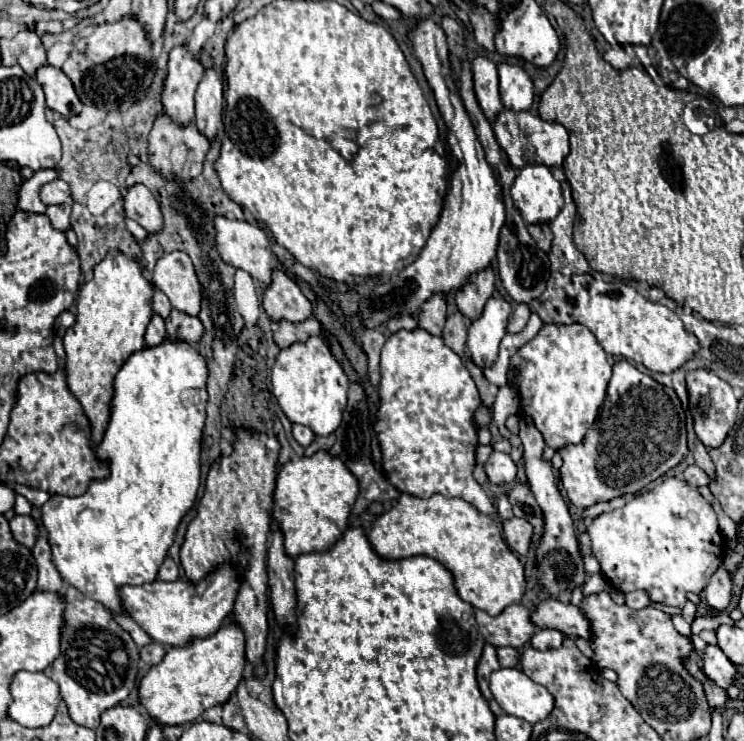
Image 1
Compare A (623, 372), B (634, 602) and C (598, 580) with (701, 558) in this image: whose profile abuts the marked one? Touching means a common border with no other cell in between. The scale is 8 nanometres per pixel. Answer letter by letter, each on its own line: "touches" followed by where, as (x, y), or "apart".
A: touches (648, 487)
B: touches (644, 590)
C: touches (607, 579)

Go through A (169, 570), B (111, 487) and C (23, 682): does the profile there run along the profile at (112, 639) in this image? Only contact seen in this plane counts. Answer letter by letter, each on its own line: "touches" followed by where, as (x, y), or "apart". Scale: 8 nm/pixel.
A: apart
B: touches (90, 597)
C: touches (54, 682)

